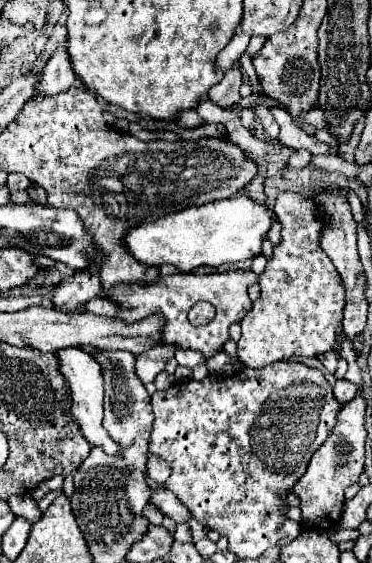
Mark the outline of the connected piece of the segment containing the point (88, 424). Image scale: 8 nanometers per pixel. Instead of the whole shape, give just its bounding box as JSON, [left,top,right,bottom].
[58,347,118,455]

